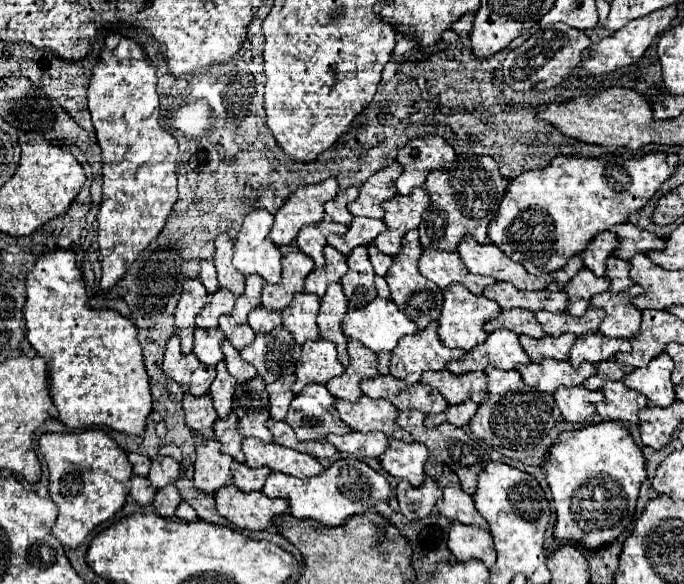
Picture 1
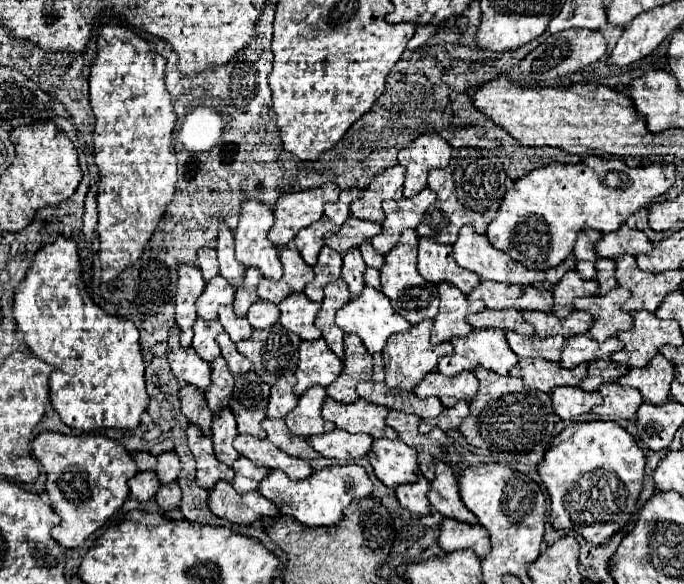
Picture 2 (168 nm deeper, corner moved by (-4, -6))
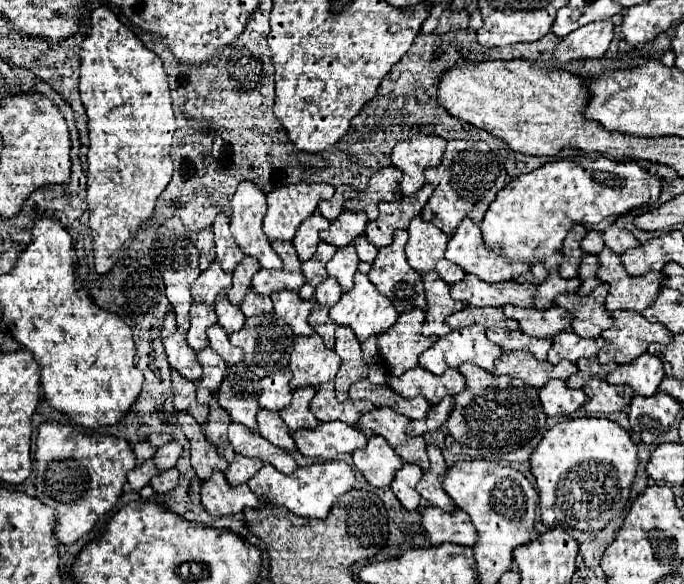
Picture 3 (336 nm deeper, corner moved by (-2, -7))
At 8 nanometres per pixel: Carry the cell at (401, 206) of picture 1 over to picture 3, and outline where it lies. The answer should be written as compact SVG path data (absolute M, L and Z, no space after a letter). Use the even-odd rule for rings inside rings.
M423 185L419 193L411 197L401 197L395 203L379 203L379 217L367 225L365 237L375 247L385 247L391 243L397 229L407 229L411 219L421 213L425 203L433 193L433 185Z

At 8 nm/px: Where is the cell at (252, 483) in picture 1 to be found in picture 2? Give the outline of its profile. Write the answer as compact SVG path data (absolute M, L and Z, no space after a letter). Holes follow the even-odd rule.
M239 456L233 464L235 470L235 478L233 478L233 488L237 492L251 492L257 490L257 486L261 484L261 478L265 478L265 474L269 474L271 470L265 466L255 466L251 460L247 460L245 456Z

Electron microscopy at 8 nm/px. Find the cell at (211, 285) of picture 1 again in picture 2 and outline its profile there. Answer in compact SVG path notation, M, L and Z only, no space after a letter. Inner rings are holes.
M207 244L199 250L199 268L203 272L203 278L215 278L219 274L219 262L213 244Z

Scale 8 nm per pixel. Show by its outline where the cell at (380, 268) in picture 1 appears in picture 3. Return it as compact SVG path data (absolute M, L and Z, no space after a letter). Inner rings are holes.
M361 235L359 239L355 239L353 245L355 245L357 255L359 255L361 261L367 261L367 263L373 263L373 261L375 261L375 257L377 257L377 247L375 247L373 243L369 243L369 241L365 239L365 235Z

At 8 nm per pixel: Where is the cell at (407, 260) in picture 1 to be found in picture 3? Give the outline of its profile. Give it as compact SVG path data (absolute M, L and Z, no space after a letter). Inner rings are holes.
M395 231L393 243L379 249L375 261L373 261L373 269L369 273L371 283L377 287L377 291L381 295L385 295L391 305L397 309L397 313L407 313L413 309L427 309L427 299L425 299L425 289L423 289L423 279L421 275L409 267L407 257L405 257L405 243L407 243L407 231Z

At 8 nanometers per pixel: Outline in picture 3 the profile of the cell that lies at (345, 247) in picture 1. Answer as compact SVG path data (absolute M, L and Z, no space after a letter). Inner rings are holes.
M343 211L339 215L339 219L335 219L331 223L331 227L321 233L321 239L325 243L335 245L335 247L347 247L347 245L351 245L355 241L355 237L359 237L359 235L365 233L367 223L369 223L367 215Z

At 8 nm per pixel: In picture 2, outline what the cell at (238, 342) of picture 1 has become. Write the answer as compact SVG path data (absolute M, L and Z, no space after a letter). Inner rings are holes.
M221 306L217 318L221 320L225 332L231 336L233 342L245 340L245 338L249 338L249 334L253 332L253 326L247 322L247 318L237 318L231 306Z

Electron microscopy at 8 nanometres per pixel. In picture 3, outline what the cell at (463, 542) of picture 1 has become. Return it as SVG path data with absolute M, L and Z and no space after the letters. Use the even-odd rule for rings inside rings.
M427 507L427 509L423 511L421 525L423 525L425 533L429 535L431 545L455 543L455 545L469 545L469 547L473 547L473 545L475 545L475 539L477 539L477 535L475 535L475 527L473 527L473 523L469 521L469 515L467 515L465 511L461 511L461 509L455 511L455 513L451 515L451 513L441 511L439 507Z

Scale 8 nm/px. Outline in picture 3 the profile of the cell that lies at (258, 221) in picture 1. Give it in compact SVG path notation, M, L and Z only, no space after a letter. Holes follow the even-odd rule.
M243 181L231 199L231 207L231 233L241 251L255 257L263 269L283 267L283 261L275 255L263 233L263 215L267 211L265 195L251 181Z

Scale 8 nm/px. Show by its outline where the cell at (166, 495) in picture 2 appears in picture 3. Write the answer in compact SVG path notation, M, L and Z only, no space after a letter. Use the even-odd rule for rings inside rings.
M169 469L169 471L161 471L155 479L151 479L151 487L155 489L157 495L165 495L167 491L171 491L175 487L179 479L179 471L177 469Z

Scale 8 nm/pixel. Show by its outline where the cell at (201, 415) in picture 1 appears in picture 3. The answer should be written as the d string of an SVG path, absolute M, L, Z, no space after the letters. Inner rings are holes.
M171 371L171 379L173 379L173 393L175 393L175 409L193 415L193 417L201 423L201 427L205 427L209 407L207 407L207 405L201 405L201 403L197 401L195 383L187 381L187 379L181 377L177 371Z

